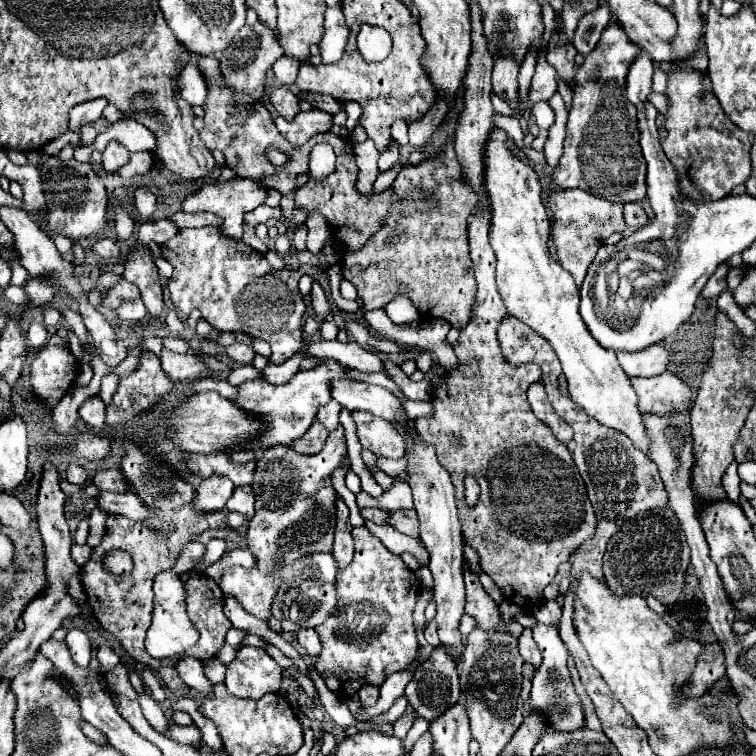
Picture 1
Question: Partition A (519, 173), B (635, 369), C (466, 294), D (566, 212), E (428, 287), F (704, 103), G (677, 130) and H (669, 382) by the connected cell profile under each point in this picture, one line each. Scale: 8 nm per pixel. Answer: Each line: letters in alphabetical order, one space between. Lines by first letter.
A
B
C E
D
F G
H

